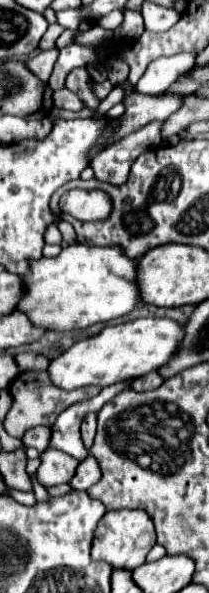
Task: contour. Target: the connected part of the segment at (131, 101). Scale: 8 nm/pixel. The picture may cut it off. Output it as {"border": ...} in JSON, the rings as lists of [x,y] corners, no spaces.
{"border":[[[133,93],[133,95],[127,95],[123,99],[123,103],[125,103],[125,113],[123,113],[123,117],[117,119],[119,129],[113,129],[113,137],[111,137],[111,131],[103,137],[103,141],[107,145],[111,145],[113,141],[119,141],[121,137],[129,135],[131,131],[141,129],[149,121],[165,121],[182,105],[181,96],[175,94],[151,97],[151,95],[135,95]]]}

